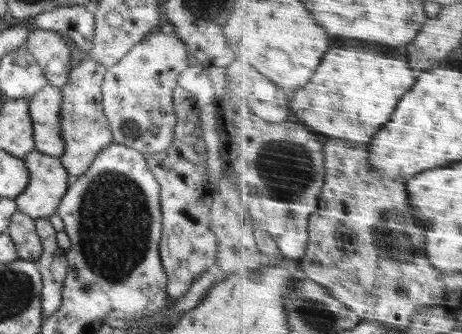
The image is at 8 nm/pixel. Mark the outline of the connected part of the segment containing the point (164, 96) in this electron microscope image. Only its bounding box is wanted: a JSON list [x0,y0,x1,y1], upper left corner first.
[101,29,191,156]

